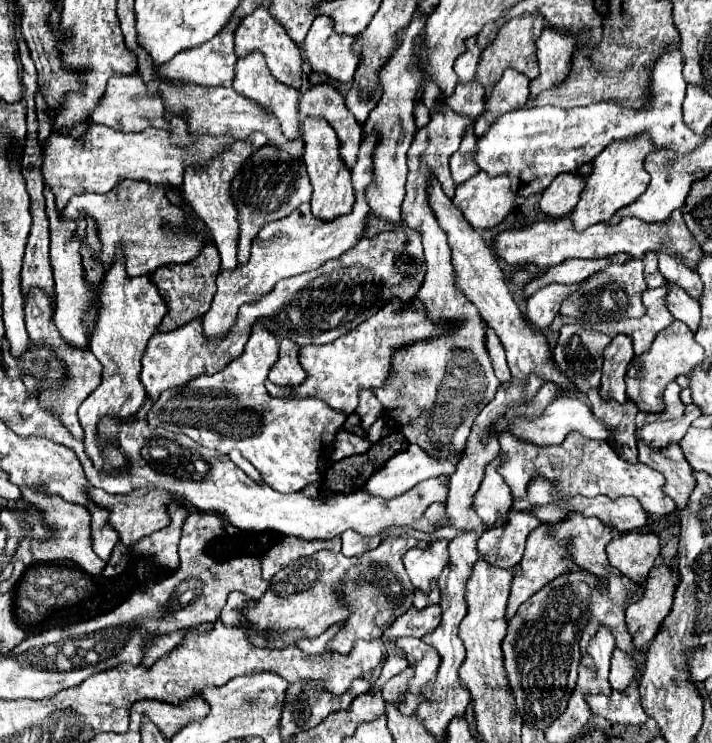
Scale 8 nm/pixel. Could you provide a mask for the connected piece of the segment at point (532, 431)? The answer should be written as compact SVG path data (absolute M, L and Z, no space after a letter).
M559 398L547 408L547 412L543 412L541 418L537 418L537 420L515 420L509 430L515 432L515 436L519 436L521 440L529 440L529 442L535 442L539 446L561 444L565 440L567 432L571 432L571 430L577 430L583 436L597 438L597 440L607 440L607 436L609 436L605 426L593 416L591 408L585 402L575 400L575 398Z

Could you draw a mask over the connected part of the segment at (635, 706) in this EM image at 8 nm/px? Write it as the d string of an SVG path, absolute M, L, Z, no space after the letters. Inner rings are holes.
M635 680L623 694L611 692L611 696L591 696L591 710L609 720L611 724L621 724L621 726L643 724L647 720L647 714L643 712L637 698Z

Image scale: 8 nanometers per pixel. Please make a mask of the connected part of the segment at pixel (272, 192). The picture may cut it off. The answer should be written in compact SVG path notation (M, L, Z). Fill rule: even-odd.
M263 146L251 154L241 174L233 180L233 200L239 210L239 262L245 264L249 246L263 224L289 216L299 204L311 200L311 184L303 166L303 160L295 160L285 152L277 152L273 146Z

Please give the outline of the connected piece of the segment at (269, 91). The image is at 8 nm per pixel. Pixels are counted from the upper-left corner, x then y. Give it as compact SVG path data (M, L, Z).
M259 50L249 52L247 56L239 58L235 64L235 78L233 78L233 88L241 94L247 96L251 100L255 100L257 104L263 104L267 110L271 110L279 122L281 122L281 130L285 134L285 138L293 140L293 138L301 138L301 122L297 118L297 102L299 102L299 92L279 80L275 80L265 64L265 58Z

